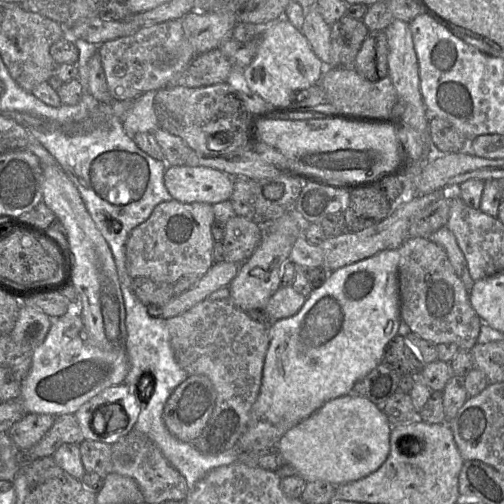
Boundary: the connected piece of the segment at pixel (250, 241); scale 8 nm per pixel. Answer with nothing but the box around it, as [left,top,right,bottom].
[222,214,261,265]

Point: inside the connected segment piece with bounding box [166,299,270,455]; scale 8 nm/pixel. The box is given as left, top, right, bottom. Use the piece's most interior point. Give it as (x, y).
(215, 338)

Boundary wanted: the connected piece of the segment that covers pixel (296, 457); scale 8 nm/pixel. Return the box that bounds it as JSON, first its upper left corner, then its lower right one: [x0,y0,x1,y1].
[276,393,390,486]

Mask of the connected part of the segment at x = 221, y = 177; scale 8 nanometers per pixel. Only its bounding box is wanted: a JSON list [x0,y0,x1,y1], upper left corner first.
[164,165,234,205]

